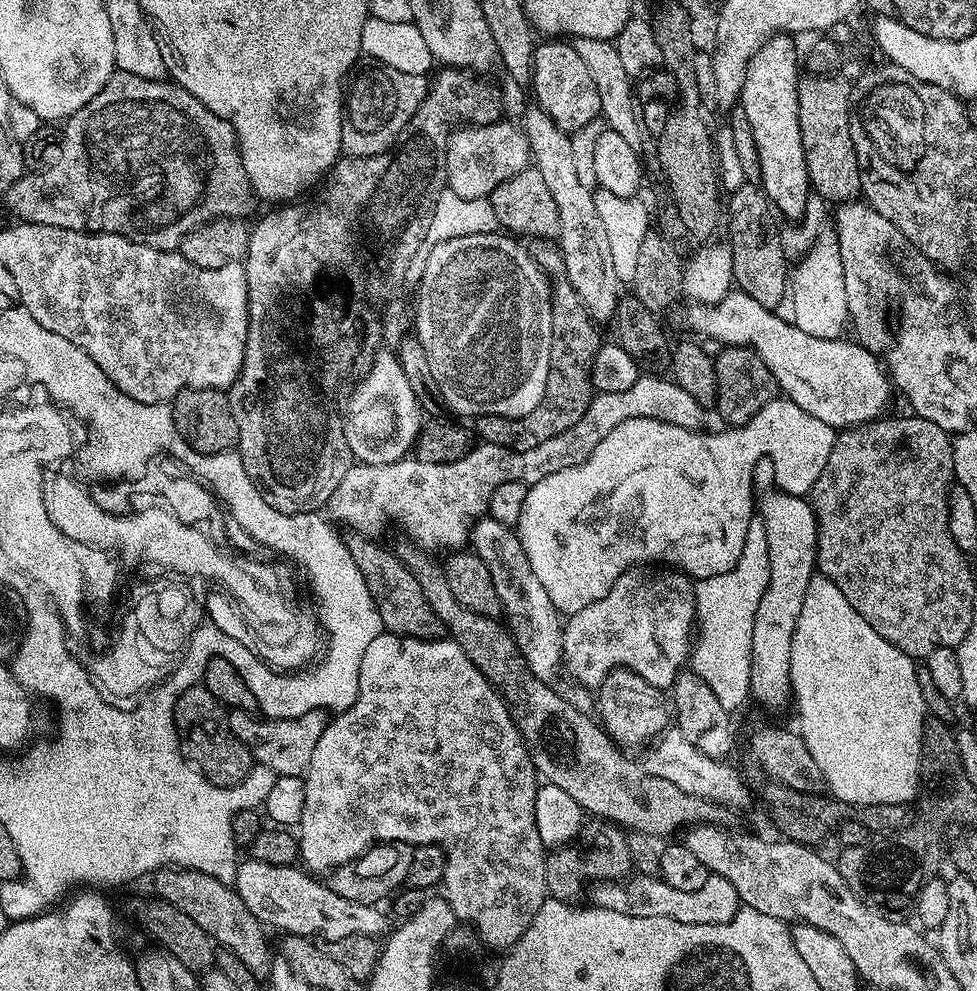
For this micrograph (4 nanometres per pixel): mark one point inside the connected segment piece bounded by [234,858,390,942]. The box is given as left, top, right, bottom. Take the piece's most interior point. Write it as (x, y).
(281, 897)

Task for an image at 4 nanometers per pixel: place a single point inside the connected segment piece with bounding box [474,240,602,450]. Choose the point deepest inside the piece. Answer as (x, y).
(574, 340)

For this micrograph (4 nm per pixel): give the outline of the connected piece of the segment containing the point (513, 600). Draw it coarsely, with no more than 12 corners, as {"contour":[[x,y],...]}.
{"contour":[[485,515],[470,548],[529,670],[555,681],[562,614],[520,537]]}

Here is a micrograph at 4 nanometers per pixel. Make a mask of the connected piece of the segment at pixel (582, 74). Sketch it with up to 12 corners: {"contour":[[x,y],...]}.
{"contour":[[548,38],[532,55],[530,92],[564,132],[600,116],[571,42]]}

